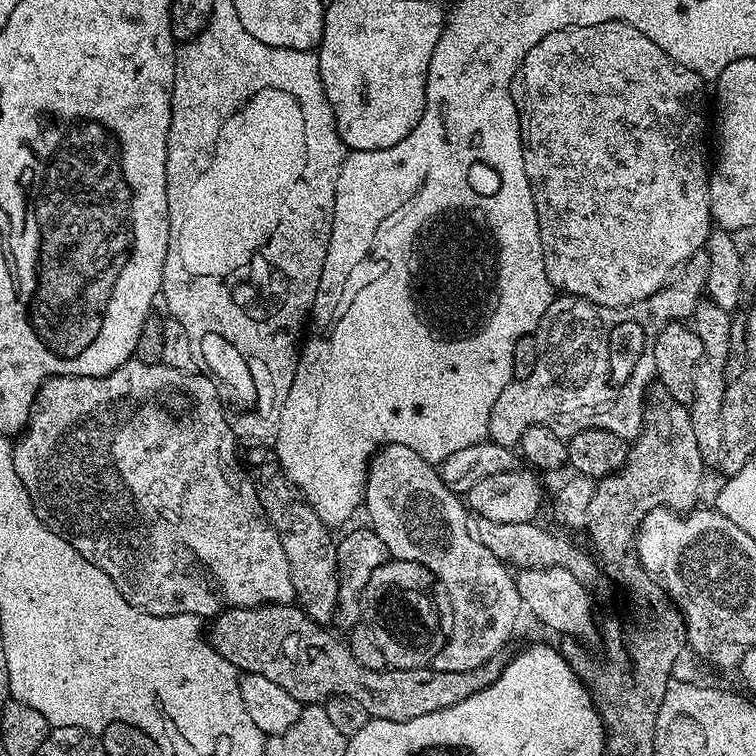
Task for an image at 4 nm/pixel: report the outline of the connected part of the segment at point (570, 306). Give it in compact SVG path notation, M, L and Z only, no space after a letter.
M560 294L546 310L538 329L540 357L530 370L530 378L513 380L506 390L496 393L494 410L490 412L488 439L507 448L519 445L522 434L530 426L546 426L561 438L582 430L610 430L618 438L633 441L644 429L645 408L600 408L600 356L596 356L596 328L600 328L600 304L579 300L577 296Z

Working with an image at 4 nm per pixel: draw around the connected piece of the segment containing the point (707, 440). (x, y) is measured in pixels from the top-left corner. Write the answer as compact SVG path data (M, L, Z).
M704 298L701 299L694 313L694 327L698 338L702 338L702 350L704 357L700 360L700 365L696 367L694 374L694 398L690 405L692 413L692 425L694 426L694 435L698 441L698 450L702 450L705 461L712 462L724 451L722 446L722 406L724 405L724 395L728 389L728 380L726 374L726 362L733 355L732 352L732 319L727 312L723 312L714 301Z

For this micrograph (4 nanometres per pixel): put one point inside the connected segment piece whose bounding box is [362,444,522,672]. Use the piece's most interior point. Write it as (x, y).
(420, 519)

